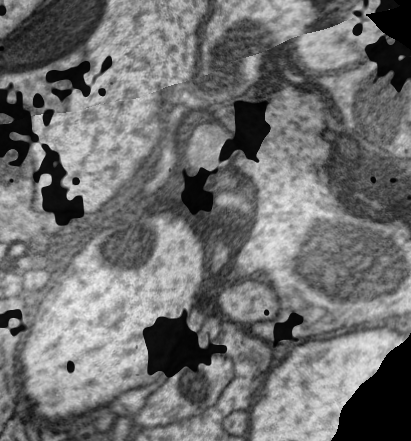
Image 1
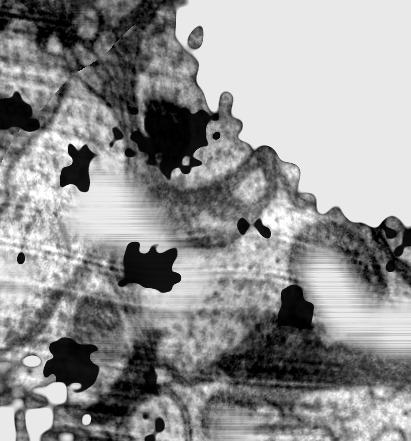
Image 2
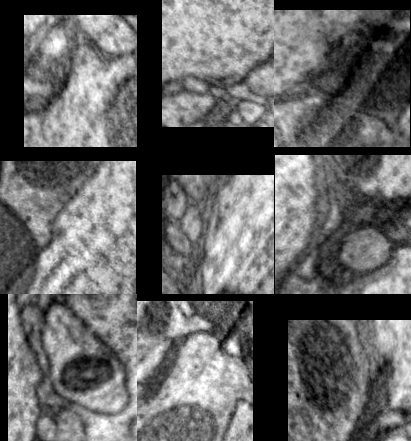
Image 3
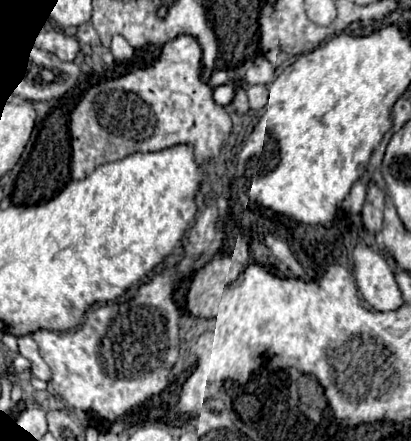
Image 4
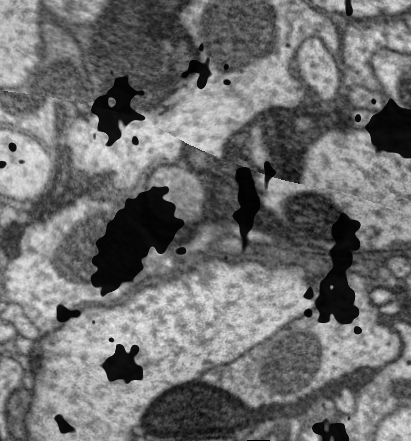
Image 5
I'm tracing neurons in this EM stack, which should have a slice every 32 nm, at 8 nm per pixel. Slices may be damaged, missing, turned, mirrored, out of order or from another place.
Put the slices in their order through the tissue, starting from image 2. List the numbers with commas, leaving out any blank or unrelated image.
2, 3, 1, 5, 4

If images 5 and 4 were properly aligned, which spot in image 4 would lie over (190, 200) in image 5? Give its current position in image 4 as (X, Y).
(219, 270)

